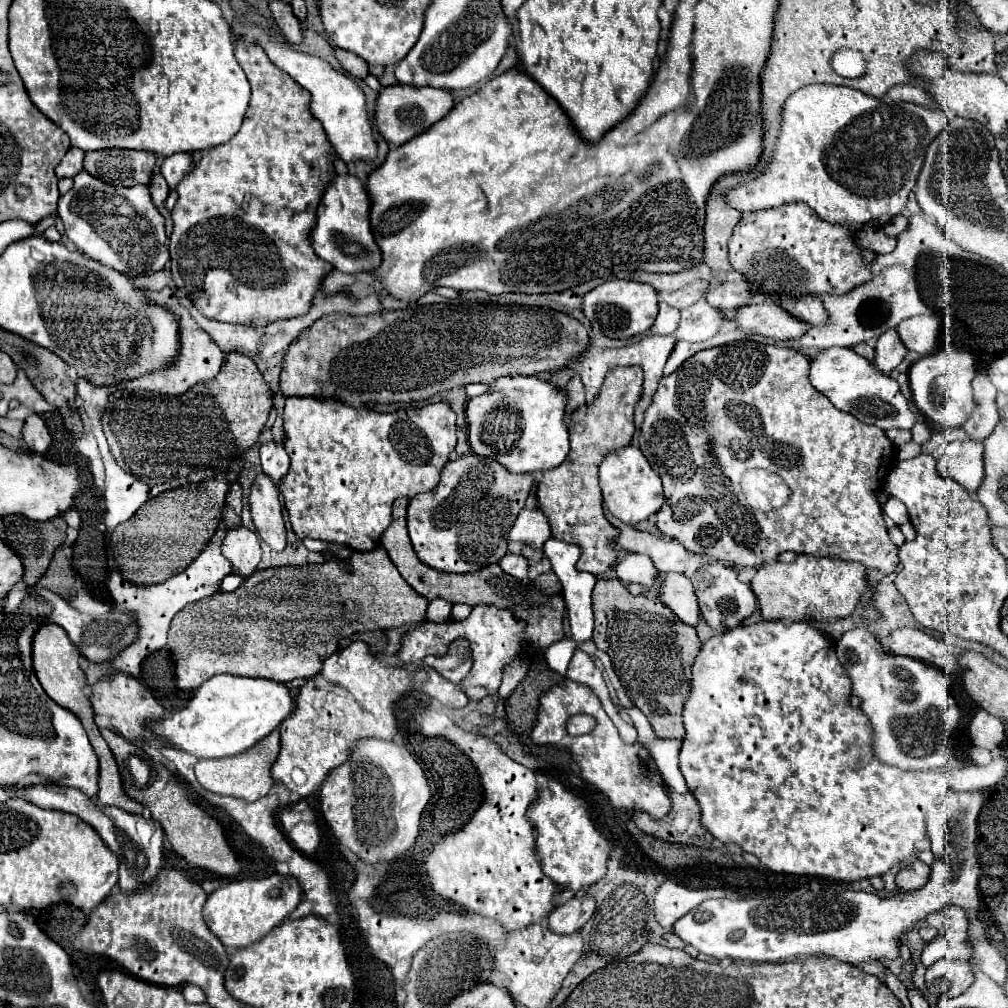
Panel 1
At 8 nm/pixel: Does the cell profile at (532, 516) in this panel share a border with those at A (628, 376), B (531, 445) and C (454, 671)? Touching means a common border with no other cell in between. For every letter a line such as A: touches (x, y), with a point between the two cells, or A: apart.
A: touches (546, 518)
B: apart
C: apart

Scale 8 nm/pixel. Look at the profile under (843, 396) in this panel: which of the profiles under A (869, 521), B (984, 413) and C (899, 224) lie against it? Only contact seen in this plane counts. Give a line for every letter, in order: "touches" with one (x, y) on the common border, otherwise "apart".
A: touches (834, 405)
B: apart
C: apart

